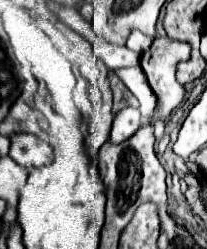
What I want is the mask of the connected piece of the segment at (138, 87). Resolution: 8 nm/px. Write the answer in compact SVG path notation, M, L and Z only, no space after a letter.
M140 66L120 68L120 70L114 70L114 72L116 72L116 76L128 86L128 90L138 98L138 102L140 102L140 114L142 114L142 124L148 124L148 122L150 122L150 116L152 116L152 112L154 112L156 96L154 96L154 92L150 90L144 72L140 70Z

